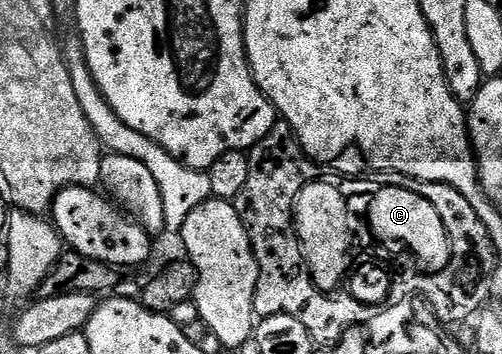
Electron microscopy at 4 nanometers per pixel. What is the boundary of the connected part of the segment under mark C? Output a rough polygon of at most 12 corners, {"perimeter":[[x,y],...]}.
{"perimeter":[[396,184],[374,206],[380,234],[402,238],[432,274],[446,268],[446,220]]}

